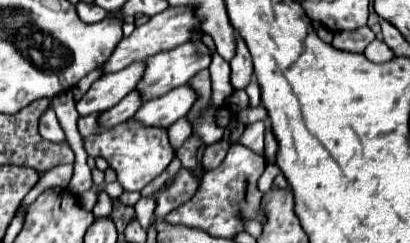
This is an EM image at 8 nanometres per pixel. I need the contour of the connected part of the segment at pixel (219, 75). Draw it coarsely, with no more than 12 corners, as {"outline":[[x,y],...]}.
{"outline":[[209,34],[201,38],[213,48],[211,74],[211,108],[231,96],[229,64],[217,56]]}

